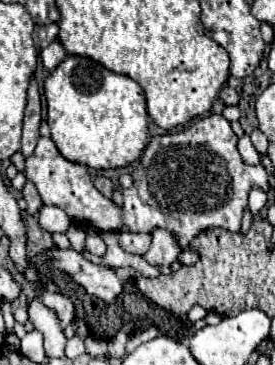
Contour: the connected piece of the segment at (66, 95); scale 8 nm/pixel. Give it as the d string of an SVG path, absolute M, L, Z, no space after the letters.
M67 57L47 77L45 99L49 111L47 123L51 127L51 139L65 159L87 165L91 169L119 169L131 165L143 155L143 149L149 141L149 115L145 109L143 89L131 77L117 75L87 57Z

